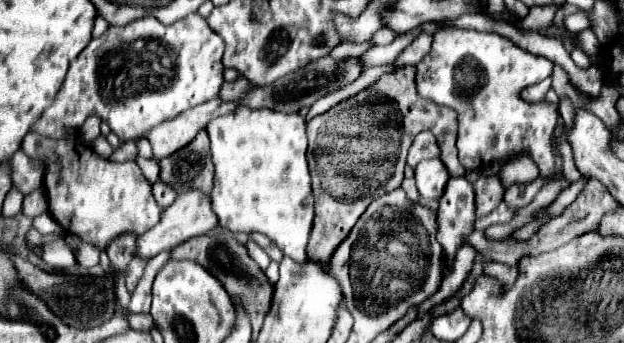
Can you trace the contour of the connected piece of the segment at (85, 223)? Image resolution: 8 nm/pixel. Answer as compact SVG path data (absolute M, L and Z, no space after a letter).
M26 134L22 150L30 158L40 158L46 164L44 186L48 192L50 214L56 222L62 224L62 230L78 236L82 242L96 246L96 236L80 234L98 234L98 250L116 240L120 234L134 234L140 238L152 226L158 224L162 208L152 196L152 186L142 176L142 170L136 162L110 162L100 158L90 146L78 140L66 140L66 144L54 144L54 140L42 140L42 136Z

